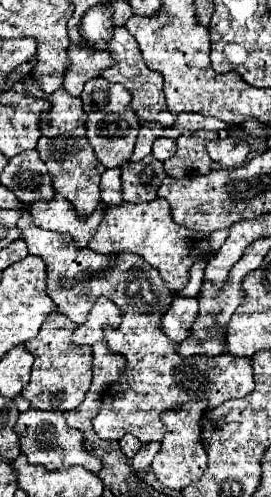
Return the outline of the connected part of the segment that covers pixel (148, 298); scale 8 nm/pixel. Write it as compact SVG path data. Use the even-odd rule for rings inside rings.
M29 213L21 215L19 231L23 233L23 241L29 245L29 253L39 255L47 265L47 293L57 303L59 311L73 323L83 325L91 305L99 297L111 299L123 313L119 329L103 329L109 351L125 355L127 365L119 381L109 385L107 393L103 393L101 411L93 419L93 429L101 439L119 441L123 435L131 433L141 443L161 441L165 435L161 411L187 401L207 401L207 407L213 409L227 399L245 397L253 391L255 383L249 357L179 357L179 345L159 329L159 317L167 313L173 293L167 289L167 283L161 279L159 271L143 261L143 257L135 253L99 255L91 249L77 249L67 235L35 227ZM81 273L93 273L93 277L77 283L71 289L63 289L59 285L63 277L75 277Z

